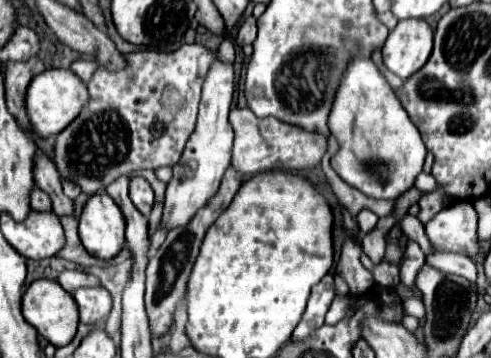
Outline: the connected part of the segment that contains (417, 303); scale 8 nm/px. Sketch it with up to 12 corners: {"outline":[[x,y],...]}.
{"outline":[[417,296],[403,298],[409,316],[425,316],[423,302]]}

